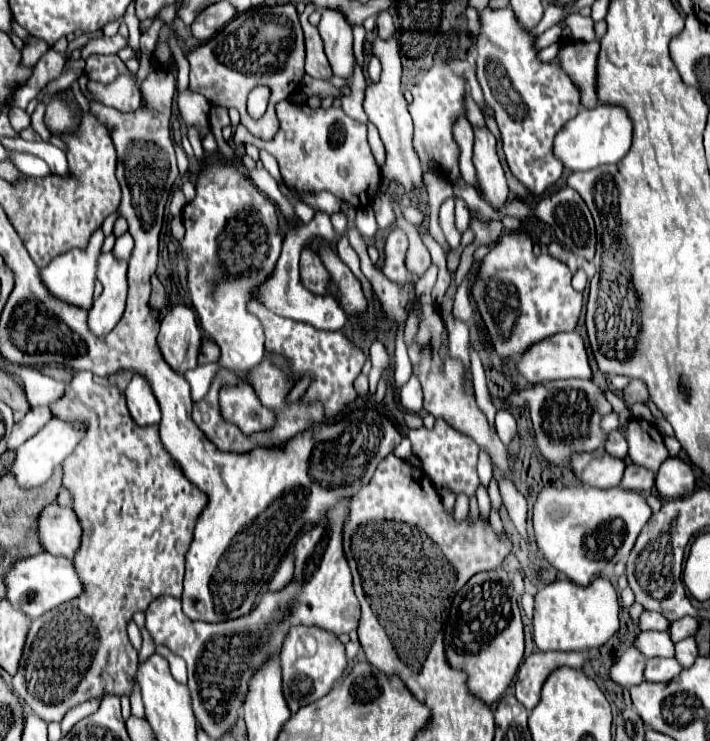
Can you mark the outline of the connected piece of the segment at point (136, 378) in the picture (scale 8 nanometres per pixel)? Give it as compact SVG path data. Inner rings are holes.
M133 374L133 380L125 390L125 398L127 398L127 408L139 426L159 424L161 410L157 406L157 398L153 390L149 390L149 382L145 382L141 374Z

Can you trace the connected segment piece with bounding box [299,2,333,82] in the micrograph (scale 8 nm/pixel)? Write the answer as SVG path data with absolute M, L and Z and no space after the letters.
M308 2L305 10L299 15L299 21L303 32L305 32L305 48L307 48L307 60L305 60L305 72L311 78L329 82L333 78L333 70L329 70L329 60L325 58L321 36L317 34L317 28L311 26L308 20L310 14L315 10L313 2Z

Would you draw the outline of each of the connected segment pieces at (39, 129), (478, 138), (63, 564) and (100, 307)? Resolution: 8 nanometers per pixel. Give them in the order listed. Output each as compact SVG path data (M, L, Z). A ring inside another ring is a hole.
M39 103L35 108L34 112L31 114L31 127L37 132L40 137L48 142L51 133L47 130L44 123L44 115L45 115L46 105L43 103Z
M473 128L473 130L475 130L473 164L477 170L479 186L491 204L503 206L509 200L509 188L495 152L495 136L489 130L481 130L481 128Z
M37 554L31 558L25 558L17 562L7 574L5 574L5 586L7 586L7 600L17 608L21 608L27 616L39 618L45 612L79 598L83 594L81 578L77 578L77 572L73 570L73 560L69 558L57 558L53 554Z
M113 252L101 254L99 258L99 282L103 284L103 294L93 302L89 310L89 328L101 336L115 328L125 312L127 300L127 260L115 258Z

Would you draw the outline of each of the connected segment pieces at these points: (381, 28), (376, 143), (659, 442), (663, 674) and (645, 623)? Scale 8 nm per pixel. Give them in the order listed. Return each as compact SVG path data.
M379 12L377 14L377 34L379 38L389 38L395 32L395 24L389 12Z
M367 124L367 128L369 128L369 146L373 150L373 156L375 156L377 164L383 166L385 164L385 148L383 148L383 142L379 138L379 132L373 124Z
M631 418L631 422L627 424L627 444L631 462L649 470L659 470L661 462L669 458L663 436L651 422Z
M651 658L647 660L645 680L649 682L669 682L677 674L681 674L683 666L673 658Z
M643 612L639 620L641 630L669 630L669 620L657 612Z

